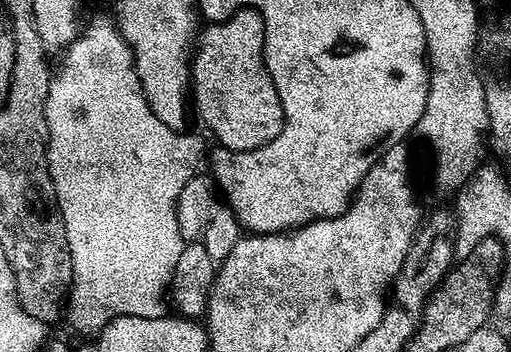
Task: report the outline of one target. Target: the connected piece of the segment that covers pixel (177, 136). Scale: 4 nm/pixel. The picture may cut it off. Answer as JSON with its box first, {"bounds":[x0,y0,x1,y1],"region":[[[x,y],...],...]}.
{"bounds":[43,16,205,335],"region":[[[110,16],[107,17],[95,17],[91,22],[87,21],[85,28],[89,30],[89,43],[91,43],[91,49],[93,49],[93,61],[87,65],[87,67],[57,67],[54,70],[51,82],[49,83],[49,91],[47,92],[47,102],[43,110],[45,116],[51,117],[51,169],[55,169],[55,185],[59,185],[59,197],[63,201],[63,213],[67,213],[67,233],[71,233],[71,249],[75,253],[75,281],[69,290],[69,300],[65,305],[65,321],[72,325],[79,333],[91,333],[87,335],[98,334],[99,330],[107,324],[108,321],[112,321],[115,317],[126,317],[127,315],[135,315],[136,317],[162,317],[164,316],[165,309],[163,309],[163,301],[165,305],[165,298],[169,293],[169,286],[171,283],[171,276],[173,275],[173,267],[177,267],[177,259],[181,255],[185,239],[181,235],[181,231],[177,227],[177,219],[175,218],[175,204],[177,199],[181,195],[181,187],[185,187],[185,183],[189,183],[189,179],[196,176],[200,172],[199,164],[204,164],[205,161],[205,149],[203,153],[203,141],[199,137],[194,137],[193,134],[187,133],[188,131],[176,131],[173,129],[167,129],[161,119],[157,119],[157,115],[149,107],[147,102],[147,96],[143,93],[143,88],[139,85],[139,76],[135,70],[135,56],[131,53],[131,48],[125,43],[125,39],[119,34],[119,28],[116,27],[114,20]]]}

